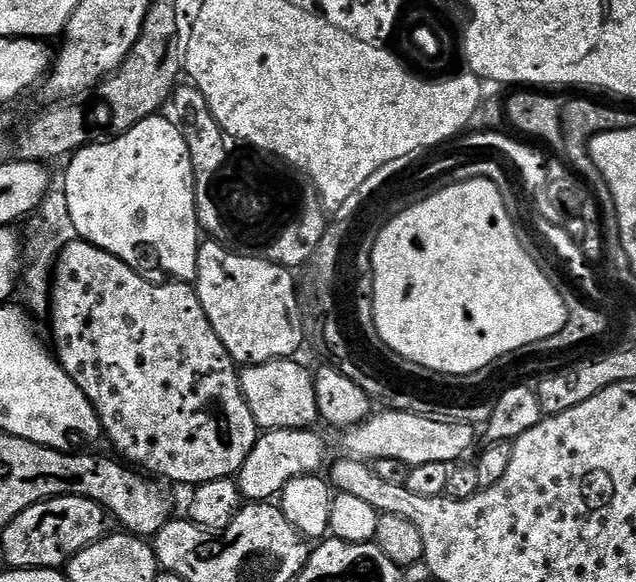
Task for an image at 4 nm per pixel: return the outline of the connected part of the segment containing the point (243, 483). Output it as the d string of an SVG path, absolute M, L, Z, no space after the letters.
M302 428L301 430L264 431L258 442L253 446L249 458L237 473L239 493L247 502L271 502L289 481L298 476L309 476L320 471L323 455L327 448L315 430Z

